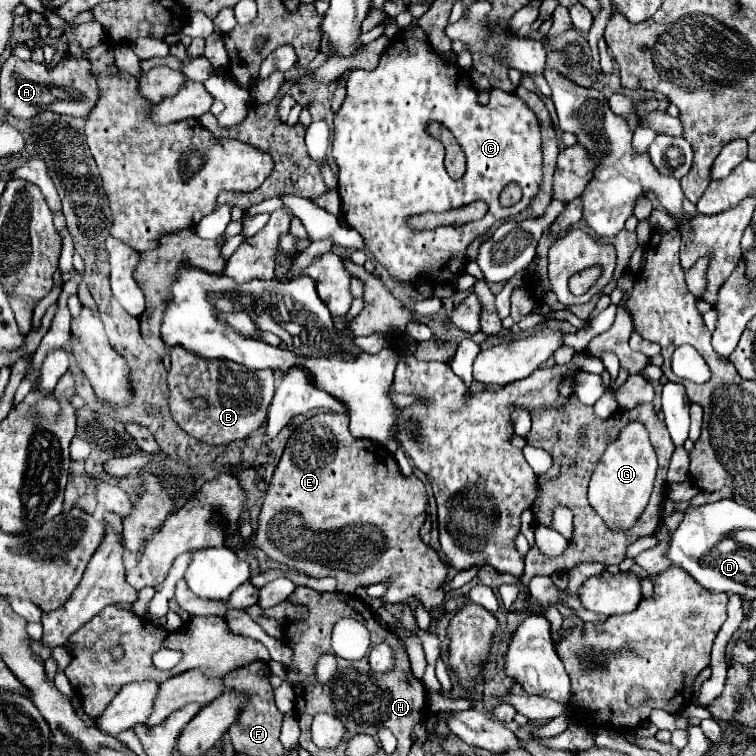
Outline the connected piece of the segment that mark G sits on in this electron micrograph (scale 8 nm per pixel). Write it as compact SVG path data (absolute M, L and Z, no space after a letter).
M633 422L619 434L619 438L613 444L607 446L589 482L589 502L611 530L627 530L635 524L635 520L641 516L641 512L649 502L655 472L657 472L657 454L651 448L647 430L643 424Z

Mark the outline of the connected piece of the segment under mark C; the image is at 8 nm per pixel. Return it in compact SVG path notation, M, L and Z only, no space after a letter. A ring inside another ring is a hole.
M401 30L401 32L393 38L393 42L389 42L389 46L387 46L387 50L381 54L379 66L377 66L375 70L353 70L353 72L351 72L351 78L347 80L347 98L345 98L345 102L341 104L339 112L335 114L331 156L333 156L335 164L339 166L339 196L341 196L341 208L343 208L343 216L345 216L347 224L349 224L351 228L355 228L355 230L365 238L367 250L379 260L379 264L383 264L383 266L389 270L389 274L391 274L393 278L397 278L399 282L403 282L403 284L413 284L413 282L417 282L417 280L419 280L419 282L421 282L421 280L429 280L429 282L433 282L433 284L441 284L441 286L453 284L453 280L457 278L457 274L461 274L463 268L465 268L465 248L469 246L469 242L471 242L473 238L477 238L479 234L485 234L497 220L503 220L503 218L509 218L509 216L521 212L521 210L535 198L535 194L537 194L537 190L539 190L539 182L541 182L541 132L539 132L539 122L537 122L535 114L525 106L525 102L519 100L515 94L507 94L507 92L499 90L499 88L493 88L493 90L491 90L491 100L489 100L489 104L487 104L487 106L481 106L481 104L477 102L477 90L475 90L475 86L469 82L469 72L467 72L467 70L461 70L461 68L455 66L455 64L445 64L445 62L441 62L441 60L435 56L435 52L433 52L433 48L429 46L429 42L413 38L407 30ZM431 120L443 122L443 124L453 132L453 136L455 136L455 140L459 142L459 146L463 148L465 158L467 158L467 170L465 170L463 178L453 180L453 178L447 174L445 164L443 164L443 158L445 158L445 148L443 148L443 144L441 144L439 140L427 136L427 132L425 132L425 124L431 122ZM509 182L519 182L519 186L521 186L521 190L523 190L523 198L521 198L521 202L517 202L515 206L505 208L505 206L499 204L499 192L501 192L501 190L505 188L505 184L509 184ZM475 200L483 200L483 202L489 206L489 212L487 212L481 220L477 220L477 222L469 222L469 224L463 224L463 226L441 226L441 228L423 230L423 232L411 230L411 228L407 228L407 224L405 224L405 220L407 220L409 216L413 216L413 214L445 212L445 210L459 208L459 206L469 204L469 202L475 202Z

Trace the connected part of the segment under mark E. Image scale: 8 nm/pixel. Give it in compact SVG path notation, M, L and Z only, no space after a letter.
M325 412L325 414L317 414L317 416L309 418L307 422L303 422L295 430L295 434L291 434L291 438L289 438L289 442L285 446L283 458L281 458L275 474L273 474L271 486L267 490L267 496L265 496L261 514L259 514L259 528L257 528L255 546L261 548L269 558L273 558L273 560L277 560L277 562L281 562L281 564L297 570L297 572L303 572L303 574L307 574L311 578L333 576L337 580L337 592L343 592L343 594L355 592L357 586L371 586L371 584L385 582L385 580L391 578L393 582L391 582L391 588L387 590L387 594L383 596L383 602L405 604L405 602L411 602L411 600L419 600L431 612L431 610L435 610L435 608L439 608L443 604L445 592L441 590L441 584L445 582L447 566L445 566L445 562L441 562L439 554L433 548L429 548L421 540L421 536L419 536L419 528L425 522L425 506L427 506L427 492L421 480L417 480L414 474L403 476L401 470L399 470L399 466L397 466L397 462L395 462L395 458L393 458L393 454L389 450L385 450L381 444L371 442L371 440L361 440L361 438L351 438L347 416Z

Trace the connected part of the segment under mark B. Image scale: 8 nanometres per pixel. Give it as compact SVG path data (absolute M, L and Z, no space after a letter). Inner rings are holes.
M175 346L171 350L171 370L167 380L173 418L185 432L209 444L241 440L261 428L267 420L267 410L275 394L271 370L247 370L247 366L237 366L237 362L223 360L203 362L201 358L195 358L195 354L187 354L183 346ZM193 398L203 398L207 402L205 410L195 410Z

